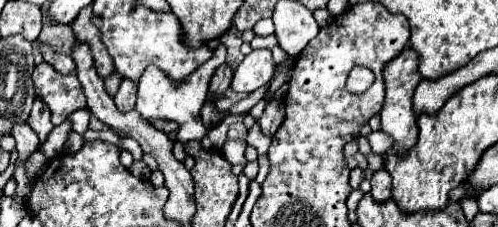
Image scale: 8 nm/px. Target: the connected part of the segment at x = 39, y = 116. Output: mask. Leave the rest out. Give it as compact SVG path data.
M42 99L34 101L28 125L40 135L40 143L46 139L46 135L52 131L52 121L50 121L50 109L46 107L46 103L42 103Z

